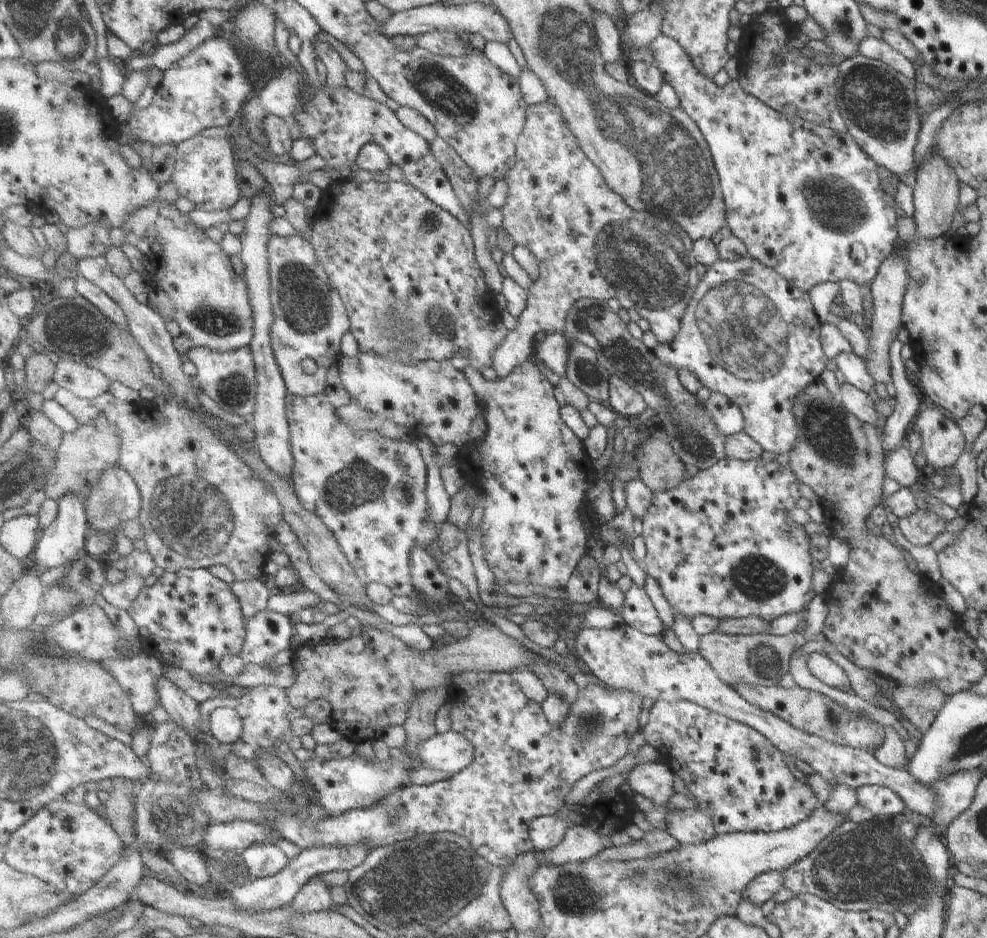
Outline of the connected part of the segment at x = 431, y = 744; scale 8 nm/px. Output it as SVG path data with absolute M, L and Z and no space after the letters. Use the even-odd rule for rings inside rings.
M459 732L439 733L419 746L419 760L423 769L443 772L452 776L473 764L475 746Z

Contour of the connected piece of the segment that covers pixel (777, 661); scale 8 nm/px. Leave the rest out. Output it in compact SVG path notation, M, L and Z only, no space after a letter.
M709 633L699 637L699 656L711 666L715 676L733 689L735 684L771 687L779 684L781 676L788 672L791 652L805 644L801 633L786 635L745 634L726 635Z

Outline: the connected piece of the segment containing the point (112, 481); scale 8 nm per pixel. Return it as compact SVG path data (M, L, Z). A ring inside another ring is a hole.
M115 464L111 470L103 472L99 478L99 484L91 492L91 498L87 500L86 512L88 515L88 530L116 533L123 522L137 520L142 511L142 496L137 483L127 470L123 470L121 464Z

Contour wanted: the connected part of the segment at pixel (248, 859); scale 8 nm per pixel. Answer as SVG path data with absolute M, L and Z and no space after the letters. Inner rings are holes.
M253 844L243 851L242 859L255 879L264 879L285 870L291 858L274 844Z

